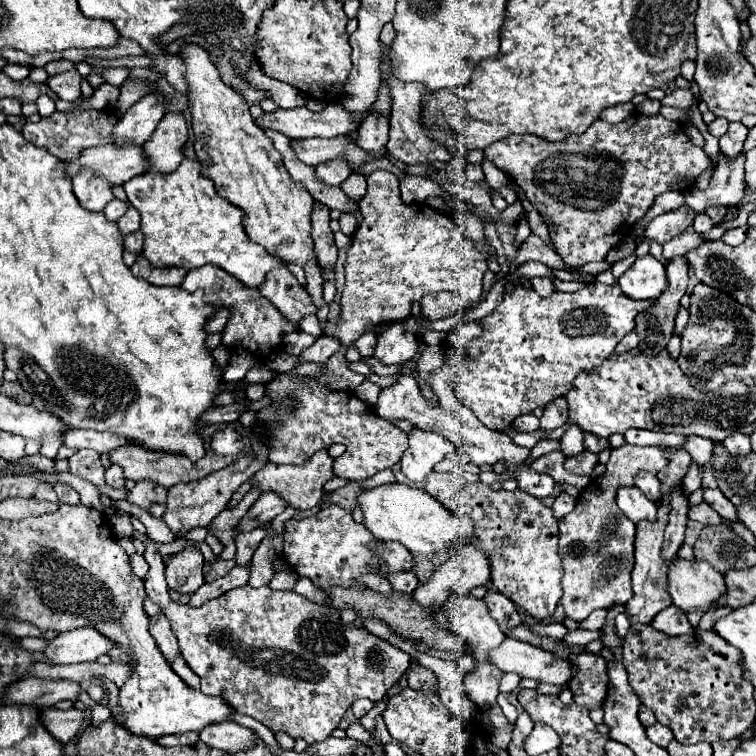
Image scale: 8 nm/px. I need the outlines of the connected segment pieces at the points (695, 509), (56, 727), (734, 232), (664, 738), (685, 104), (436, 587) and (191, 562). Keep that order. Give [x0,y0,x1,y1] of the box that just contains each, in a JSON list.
[[687,502,721,524],[41,708,85,742],[721,226,747,246],[647,724,673,748],[661,88,693,108],[413,546,489,612],[167,546,203,594]]

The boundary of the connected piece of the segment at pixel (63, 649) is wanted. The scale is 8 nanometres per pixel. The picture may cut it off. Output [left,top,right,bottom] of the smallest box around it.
[45,626,115,664]

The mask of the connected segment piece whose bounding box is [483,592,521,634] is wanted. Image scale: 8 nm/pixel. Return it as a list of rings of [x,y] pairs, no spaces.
[[[489,592],[483,600],[485,600],[487,608],[489,608],[489,614],[497,620],[497,624],[501,626],[501,630],[505,634],[507,634],[509,628],[521,624],[521,616],[517,614],[513,602],[507,596],[503,596],[499,592]]]

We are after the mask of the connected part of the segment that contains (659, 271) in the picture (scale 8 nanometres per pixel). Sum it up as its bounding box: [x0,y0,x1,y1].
[617,254,667,300]

